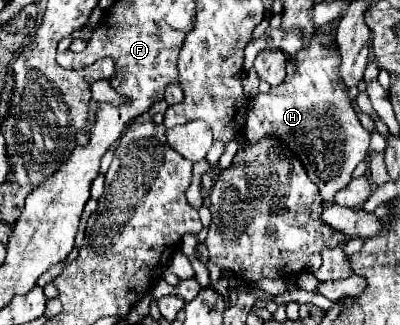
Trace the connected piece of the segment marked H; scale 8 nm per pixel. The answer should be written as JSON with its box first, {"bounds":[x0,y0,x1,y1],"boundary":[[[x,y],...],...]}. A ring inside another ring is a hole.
{"bounds":[244,27,370,203],"boundary":[[[282,27],[266,29],[246,46],[244,70],[253,67],[258,53],[268,49],[281,50],[288,55],[287,76],[282,84],[272,87],[268,95],[257,95],[251,99],[246,135],[252,143],[270,135],[282,139],[306,167],[306,173],[310,181],[316,183],[320,197],[330,203],[334,195],[350,183],[352,171],[366,159],[370,143],[370,131],[360,125],[356,111],[352,109],[348,89],[342,85],[342,79],[338,79],[338,47],[334,37],[314,33],[312,39],[302,39],[302,31],[294,27],[288,31]]]}

